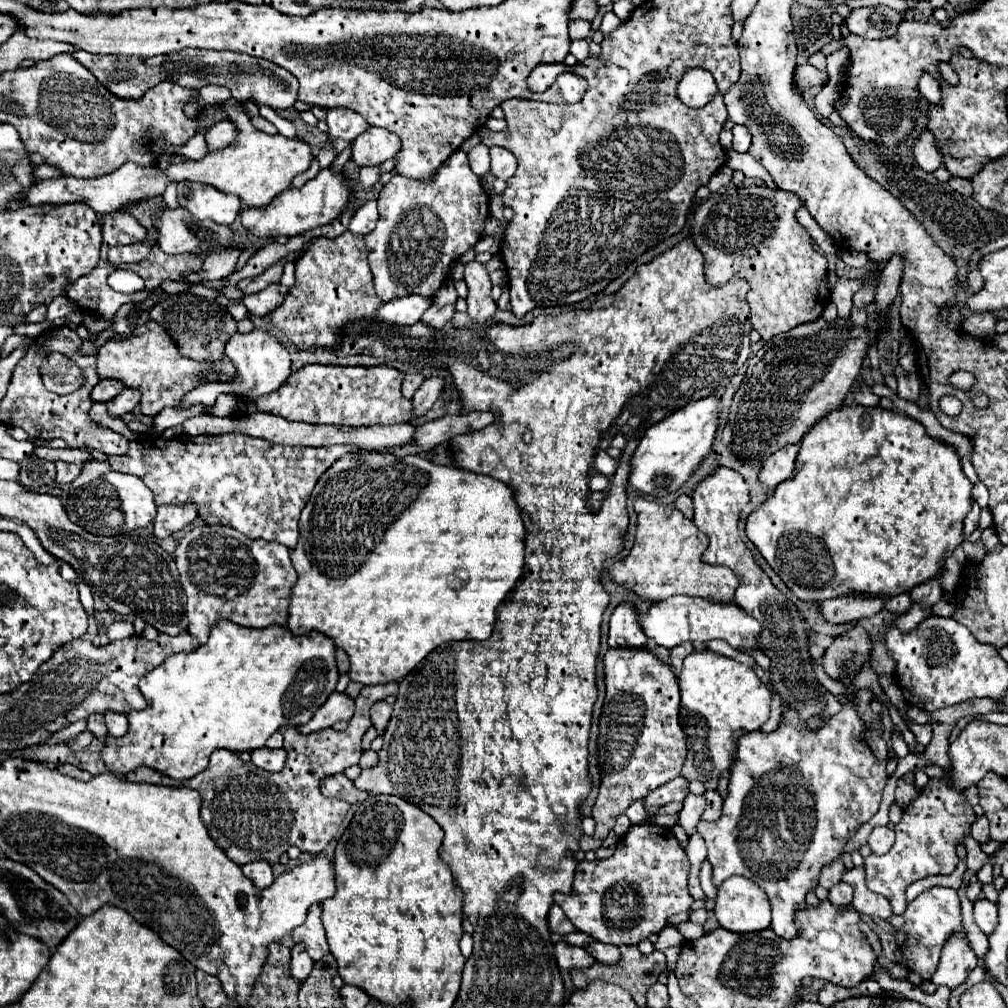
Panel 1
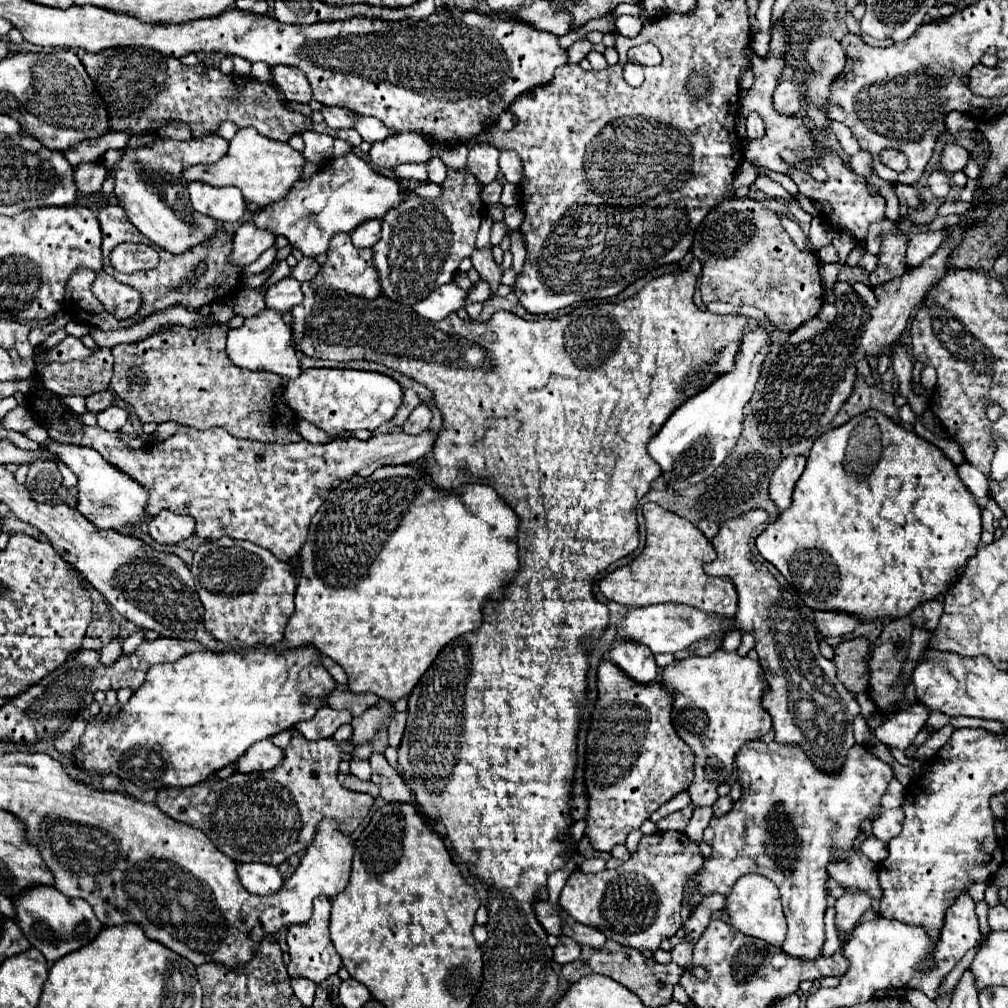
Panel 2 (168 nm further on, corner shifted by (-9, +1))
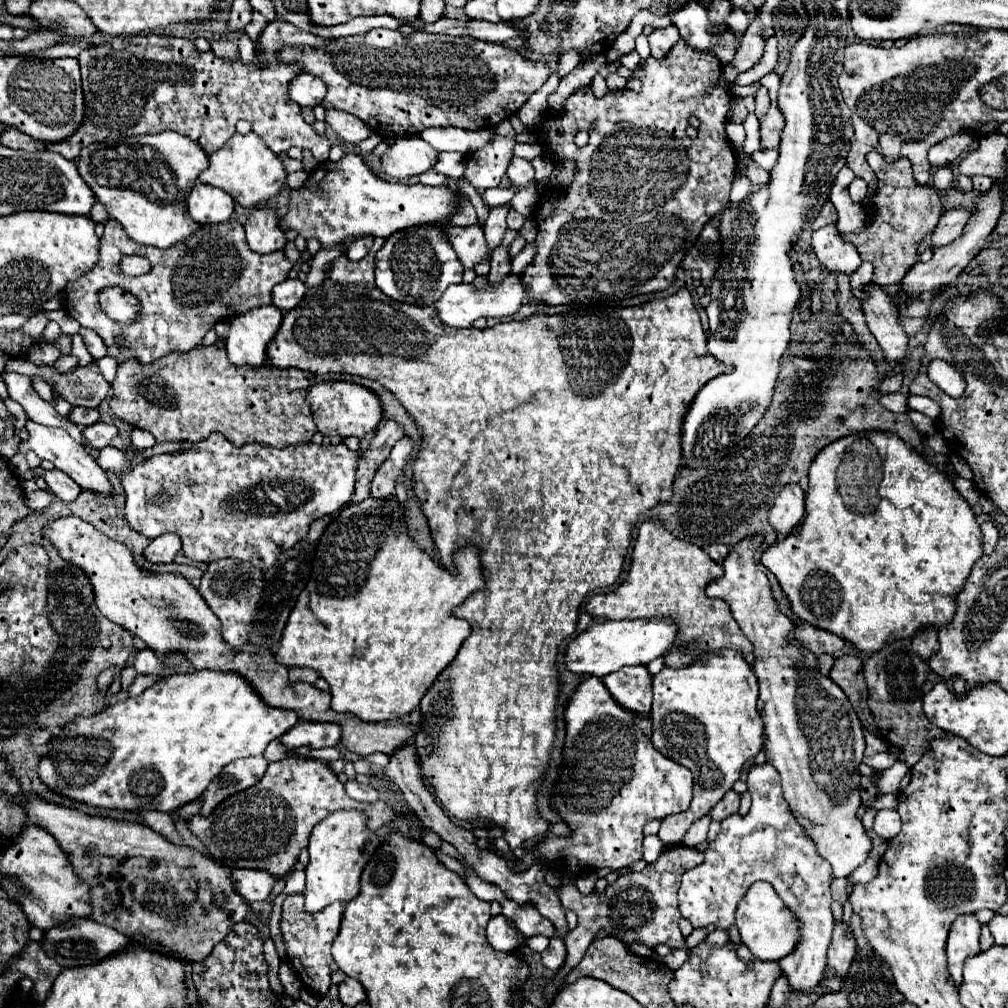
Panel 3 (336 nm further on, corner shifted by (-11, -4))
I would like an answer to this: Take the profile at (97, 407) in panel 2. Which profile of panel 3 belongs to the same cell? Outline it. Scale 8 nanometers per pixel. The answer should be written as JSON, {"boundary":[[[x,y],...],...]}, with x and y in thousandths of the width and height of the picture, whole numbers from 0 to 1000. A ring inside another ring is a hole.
{"boundary":[[[71,404],[67,416],[75,422],[87,424],[87,422],[93,422],[99,416],[99,410],[97,410],[97,406],[75,406],[75,404]]]}

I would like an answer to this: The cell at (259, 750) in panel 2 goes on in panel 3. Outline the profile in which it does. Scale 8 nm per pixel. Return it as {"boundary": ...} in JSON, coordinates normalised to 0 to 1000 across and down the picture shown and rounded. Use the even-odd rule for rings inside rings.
{"boundary":[[[246,751],[246,753],[234,753],[230,757],[226,757],[220,767],[216,767],[206,783],[198,789],[200,793],[200,801],[198,801],[198,809],[206,811],[224,791],[234,789],[246,781],[250,781],[252,777],[256,777],[264,765],[266,757],[262,751]]]}

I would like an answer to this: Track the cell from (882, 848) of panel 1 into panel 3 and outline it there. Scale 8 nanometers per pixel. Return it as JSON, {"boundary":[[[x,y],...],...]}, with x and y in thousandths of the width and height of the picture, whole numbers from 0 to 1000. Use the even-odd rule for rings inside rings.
{"boundary":[[[873,803],[869,805],[867,811],[867,824],[877,830],[877,832],[885,832],[893,826],[893,809],[885,803]]]}

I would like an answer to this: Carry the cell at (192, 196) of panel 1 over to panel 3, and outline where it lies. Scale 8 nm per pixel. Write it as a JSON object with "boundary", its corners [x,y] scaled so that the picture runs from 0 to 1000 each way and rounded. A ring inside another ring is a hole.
{"boundary":[[[194,184],[185,199],[187,211],[198,223],[226,219],[232,209],[232,197],[210,184]]]}

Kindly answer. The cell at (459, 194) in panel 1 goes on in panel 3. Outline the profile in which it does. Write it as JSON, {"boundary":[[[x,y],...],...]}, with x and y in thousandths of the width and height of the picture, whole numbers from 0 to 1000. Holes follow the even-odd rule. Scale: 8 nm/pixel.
{"boundary":[[[411,225],[387,233],[373,251],[373,285],[391,299],[431,303],[444,283],[458,281],[460,265],[435,225]]]}

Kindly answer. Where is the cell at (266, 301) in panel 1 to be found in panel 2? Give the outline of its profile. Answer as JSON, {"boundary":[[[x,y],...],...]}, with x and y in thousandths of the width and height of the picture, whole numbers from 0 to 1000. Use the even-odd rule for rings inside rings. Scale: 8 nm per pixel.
{"boundary":[[[282,276],[278,280],[274,280],[272,284],[268,284],[262,292],[264,298],[264,306],[274,308],[278,312],[288,310],[292,304],[296,304],[300,300],[300,288],[298,288],[298,280],[292,276]]]}

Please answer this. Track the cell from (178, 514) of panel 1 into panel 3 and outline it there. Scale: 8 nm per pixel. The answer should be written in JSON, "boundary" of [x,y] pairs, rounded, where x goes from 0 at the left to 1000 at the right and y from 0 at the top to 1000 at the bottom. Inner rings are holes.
{"boundary":[[[165,529],[161,533],[155,533],[143,545],[143,555],[149,559],[171,559],[177,547],[179,547],[179,533],[173,529]]]}

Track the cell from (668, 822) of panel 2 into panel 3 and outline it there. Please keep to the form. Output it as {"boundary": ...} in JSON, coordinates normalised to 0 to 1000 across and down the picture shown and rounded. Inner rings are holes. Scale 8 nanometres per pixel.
{"boundary":[[[714,644],[677,664],[657,664],[647,674],[647,686],[647,737],[653,747],[685,763],[688,771],[688,793],[685,803],[663,809],[657,814],[653,830],[665,838],[675,836],[683,820],[690,813],[702,809],[734,773],[736,759],[756,743],[758,719],[750,707],[750,670],[736,654],[736,648],[726,644]]]}

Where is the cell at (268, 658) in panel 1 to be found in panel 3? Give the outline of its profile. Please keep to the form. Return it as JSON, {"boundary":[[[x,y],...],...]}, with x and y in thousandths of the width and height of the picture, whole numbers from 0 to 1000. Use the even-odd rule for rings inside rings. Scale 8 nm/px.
{"boundary":[[[192,666],[190,670],[173,670],[167,674],[159,674],[155,680],[147,682],[143,688],[139,688],[137,691],[127,691],[125,695],[119,695],[111,701],[105,701],[103,705],[97,705],[89,711],[75,711],[73,715],[69,715],[67,719],[63,719],[56,733],[52,731],[50,737],[46,739],[46,747],[40,753],[38,759],[38,771],[40,775],[54,787],[60,787],[71,795],[77,797],[85,797],[91,801],[103,801],[103,803],[117,803],[117,805],[175,805],[185,797],[194,795],[202,783],[206,781],[206,777],[220,765],[222,759],[226,759],[228,755],[234,755],[238,751],[250,751],[250,749],[260,749],[262,743],[266,741],[268,735],[280,731],[286,723],[290,723],[290,719],[296,717],[296,709],[292,705],[286,703],[274,703],[274,701],[266,701],[260,691],[246,680],[246,676],[242,676],[242,672],[238,672],[236,668],[220,668],[220,666]]]}

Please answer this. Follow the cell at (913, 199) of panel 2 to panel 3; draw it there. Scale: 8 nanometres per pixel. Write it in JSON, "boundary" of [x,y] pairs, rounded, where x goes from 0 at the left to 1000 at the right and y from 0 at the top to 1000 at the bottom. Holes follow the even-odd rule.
{"boundary":[[[869,150],[861,152],[859,158],[871,176],[869,193],[863,197],[865,215],[863,219],[859,219],[859,225],[853,231],[843,231],[835,235],[837,239],[849,245],[851,253],[857,259],[863,259],[867,263],[865,281],[879,285],[885,281],[893,281],[897,277],[897,271],[901,271],[901,267],[909,261],[911,245],[917,233],[929,227],[935,213],[935,203],[933,203],[933,193],[929,188],[907,180],[905,164],[901,158],[879,162]]]}

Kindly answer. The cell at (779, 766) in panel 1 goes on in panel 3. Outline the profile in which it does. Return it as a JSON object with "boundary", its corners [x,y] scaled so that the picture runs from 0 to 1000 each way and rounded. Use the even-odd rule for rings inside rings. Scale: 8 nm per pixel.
{"boundary":[[[762,757],[748,759],[742,767],[742,787],[746,789],[746,803],[742,809],[726,809],[716,814],[716,824],[698,844],[698,856],[681,864],[673,884],[675,906],[688,922],[710,918],[724,922],[728,906],[742,880],[750,874],[762,874],[774,892],[792,910],[796,930],[792,939],[772,953],[788,983],[810,979],[819,961],[819,941],[823,938],[827,910],[823,904],[825,862],[812,848],[808,834],[788,813],[780,793],[776,791],[774,769]]]}

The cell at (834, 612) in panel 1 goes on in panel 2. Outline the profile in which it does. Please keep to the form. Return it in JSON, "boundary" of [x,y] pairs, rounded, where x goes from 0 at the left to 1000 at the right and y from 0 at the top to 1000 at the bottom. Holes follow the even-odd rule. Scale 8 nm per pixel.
{"boundary":[[[819,605],[808,607],[808,615],[812,621],[812,627],[815,627],[817,631],[843,629],[855,617],[851,611],[843,611],[839,607],[819,607]]]}

